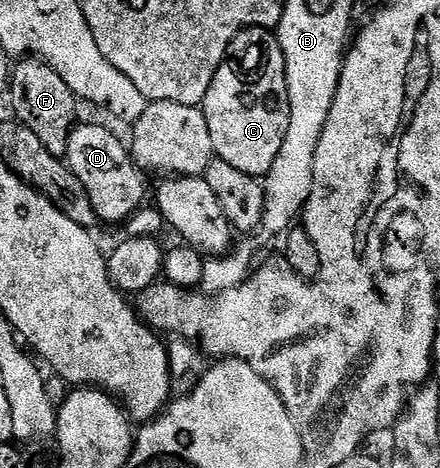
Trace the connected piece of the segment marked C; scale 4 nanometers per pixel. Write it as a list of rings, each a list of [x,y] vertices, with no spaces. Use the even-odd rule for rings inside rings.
[[[249,26],[228,45],[228,57],[218,68],[202,107],[210,128],[212,153],[238,172],[263,179],[270,172],[290,128],[290,96],[286,60],[277,35],[263,26]]]

